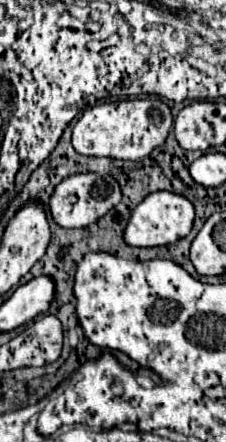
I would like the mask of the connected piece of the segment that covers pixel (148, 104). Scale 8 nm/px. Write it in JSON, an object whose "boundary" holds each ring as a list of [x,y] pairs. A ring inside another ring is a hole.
{"boundary":[[[159,98],[119,100],[85,110],[73,126],[73,148],[83,156],[107,156],[115,160],[141,160],[161,146],[173,126],[171,110]]]}

